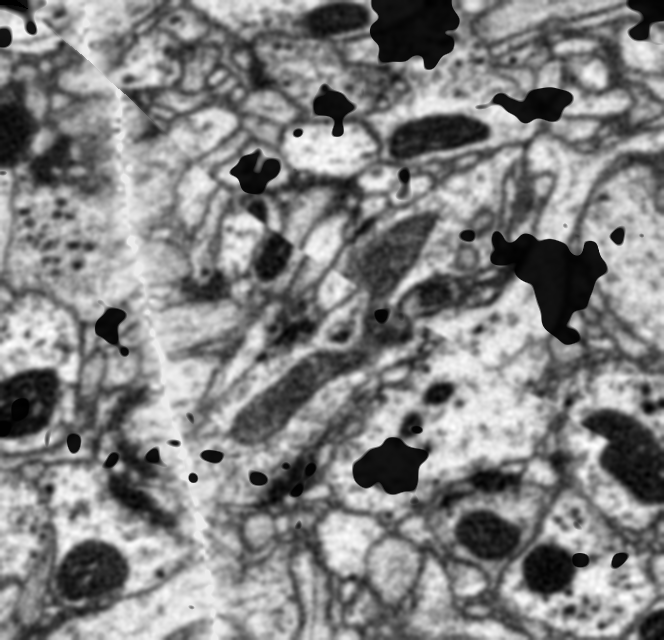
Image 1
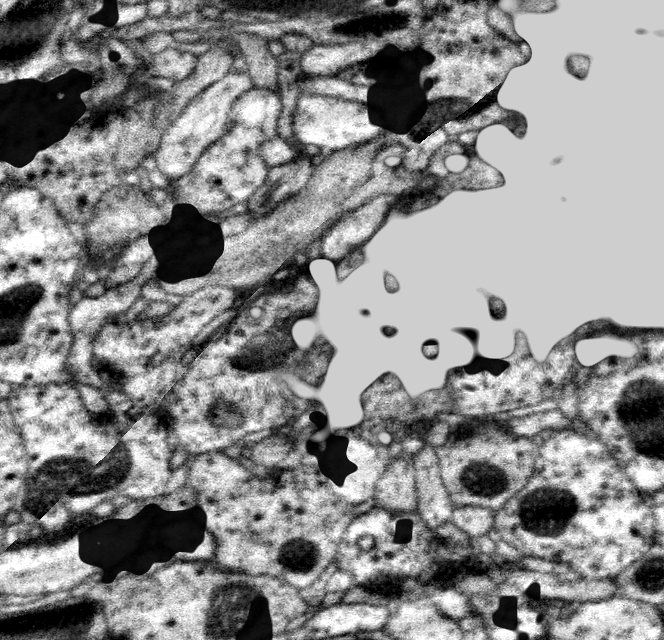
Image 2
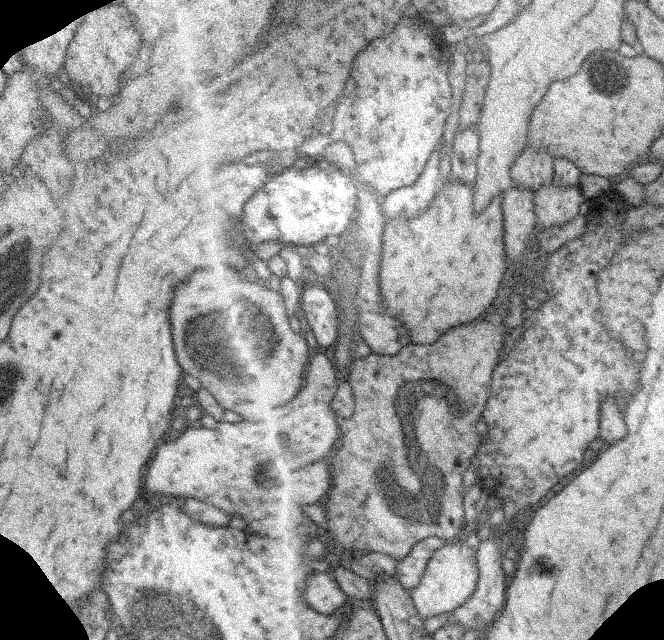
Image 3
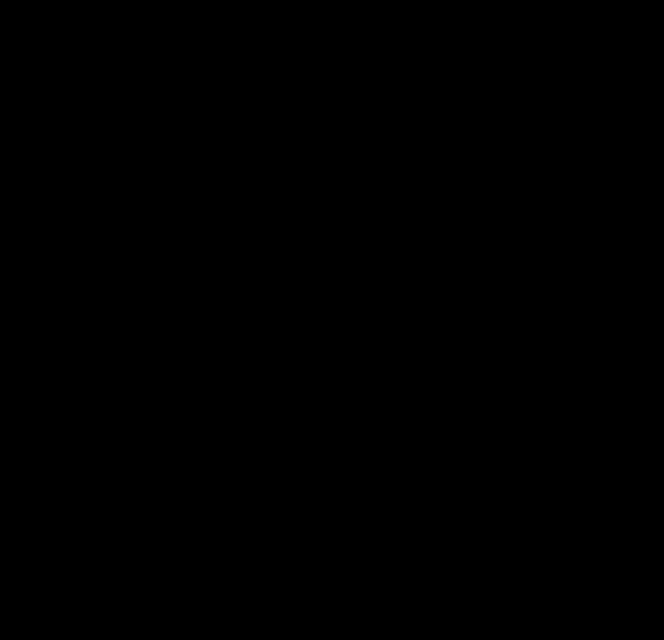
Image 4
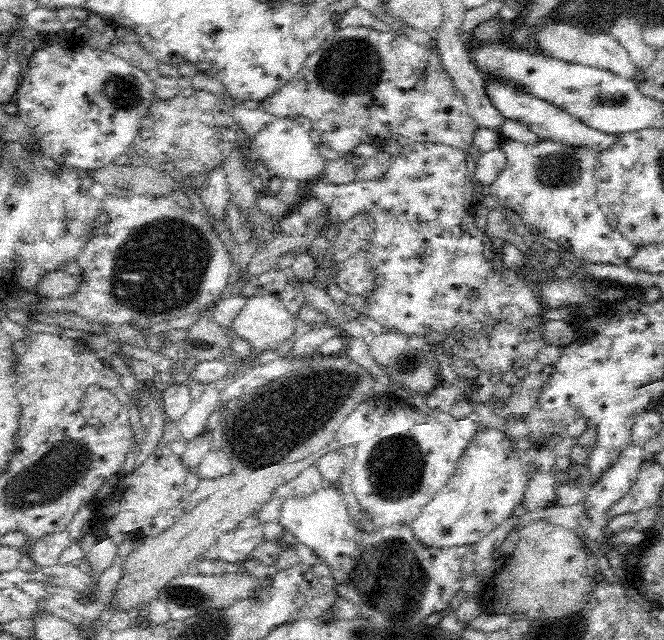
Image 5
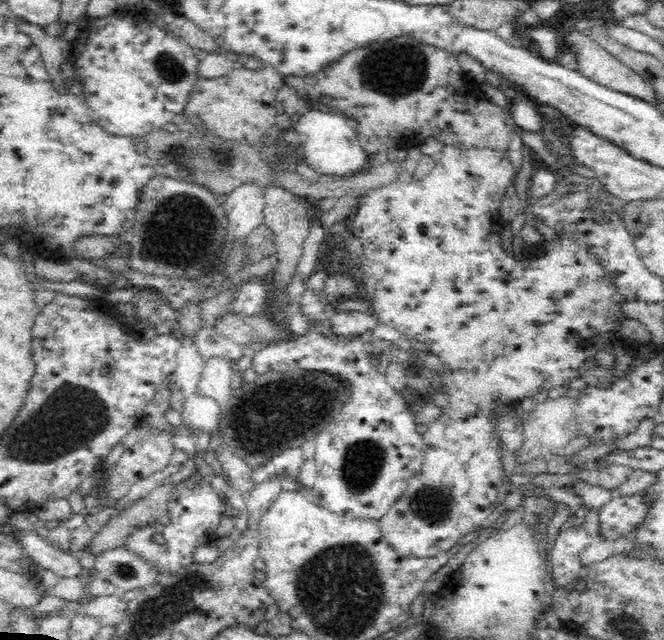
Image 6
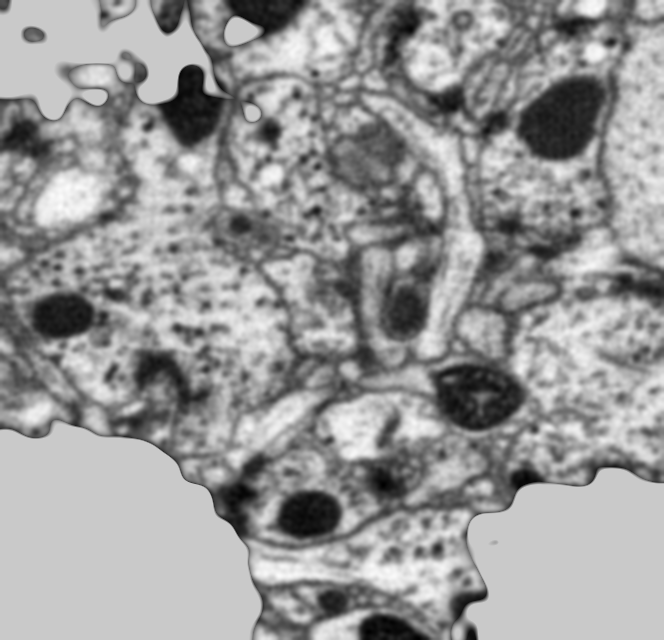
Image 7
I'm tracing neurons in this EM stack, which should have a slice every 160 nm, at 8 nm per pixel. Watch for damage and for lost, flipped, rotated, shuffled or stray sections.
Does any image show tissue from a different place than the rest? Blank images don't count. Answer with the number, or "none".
3

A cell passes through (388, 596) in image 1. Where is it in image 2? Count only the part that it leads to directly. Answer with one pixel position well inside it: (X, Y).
(396, 491)

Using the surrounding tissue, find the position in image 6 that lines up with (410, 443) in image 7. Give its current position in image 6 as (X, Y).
(275, 124)

